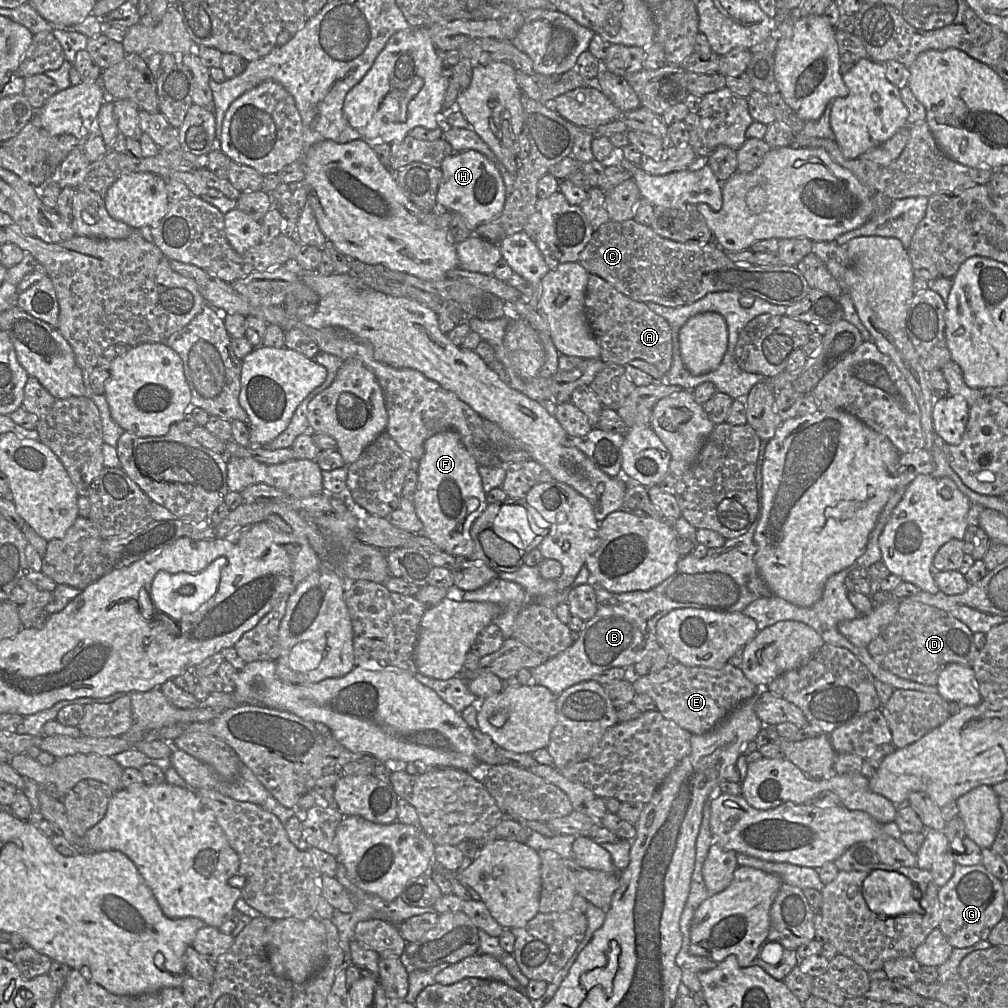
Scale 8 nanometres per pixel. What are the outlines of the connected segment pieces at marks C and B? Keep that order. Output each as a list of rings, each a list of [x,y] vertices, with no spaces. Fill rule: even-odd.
[[[633,219],[621,222],[610,220],[595,229],[591,240],[580,253],[578,263],[590,274],[598,275],[635,301],[654,302],[667,307],[689,305],[709,293],[723,291],[740,292],[788,307],[801,301],[811,291],[803,274],[794,266],[736,264],[712,240],[708,243],[680,243],[658,235],[650,226],[639,224]]]
[[[762,494],[760,496],[760,506],[761,506],[761,510],[759,512],[759,502],[758,502],[758,510],[757,510],[755,520],[754,520],[753,524],[751,525],[751,527],[749,528],[749,530],[745,534],[743,534],[737,538],[726,539],[726,542],[722,547],[709,548],[707,555],[703,558],[697,558],[697,557],[693,556],[692,554],[681,557],[680,560],[678,561],[677,570],[675,571],[675,573],[672,574],[667,579],[665,579],[662,583],[660,583],[659,585],[657,585],[656,587],[654,587],[650,590],[632,591],[632,592],[625,592],[625,593],[612,593],[612,592],[606,590],[605,588],[601,587],[600,585],[597,585],[593,580],[590,580],[589,584],[594,587],[595,594],[596,594],[596,600],[597,600],[597,610],[596,610],[595,615],[591,619],[584,621],[584,624],[583,624],[581,630],[577,634],[577,638],[574,640],[573,644],[569,648],[567,648],[563,652],[559,653],[558,655],[556,655],[552,658],[549,658],[547,661],[545,661],[541,665],[538,665],[538,666],[530,669],[531,675],[532,675],[531,684],[538,684],[538,685],[545,686],[557,697],[564,690],[566,690],[567,688],[569,688],[575,684],[578,684],[583,681],[595,680],[597,676],[599,676],[604,671],[606,671],[610,668],[622,667],[622,668],[626,668],[626,669],[632,669],[632,667],[637,662],[639,662],[642,658],[644,658],[647,654],[657,650],[661,646],[657,640],[656,624],[660,618],[662,618],[663,616],[665,616],[666,614],[668,614],[670,611],[672,611],[674,609],[696,608],[696,609],[711,610],[711,611],[715,611],[715,612],[719,612],[719,613],[742,612],[748,605],[750,605],[755,600],[759,599],[756,597],[755,594],[753,594],[748,589],[747,583],[748,583],[748,577],[750,574],[757,574],[757,573],[759,574],[758,567],[756,566],[756,563],[754,562],[754,556],[757,551],[757,545],[755,542],[755,533],[756,533],[757,526],[759,525],[760,519],[762,516],[762,509],[763,509]]]

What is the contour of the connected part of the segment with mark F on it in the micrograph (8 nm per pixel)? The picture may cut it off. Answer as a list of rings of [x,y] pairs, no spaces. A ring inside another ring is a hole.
[[[453,430],[432,435],[425,441],[424,448],[424,455],[418,461],[418,488],[413,500],[423,523],[422,534],[442,551],[459,559],[470,559],[474,550],[470,529],[488,505],[479,464]]]

